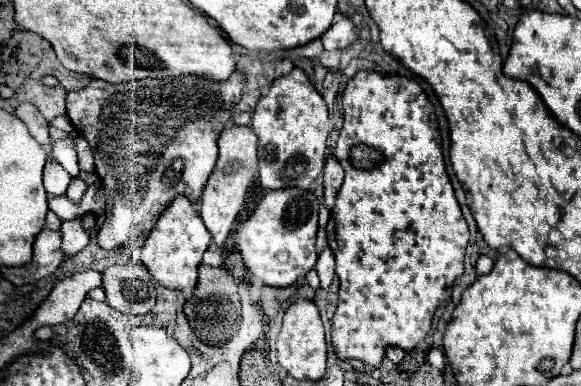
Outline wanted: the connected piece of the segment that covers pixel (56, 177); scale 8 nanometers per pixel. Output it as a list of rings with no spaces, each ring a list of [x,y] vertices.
[[[49,159],[44,168],[44,188],[50,196],[62,196],[66,194],[70,184],[70,174],[56,164],[56,161]]]

